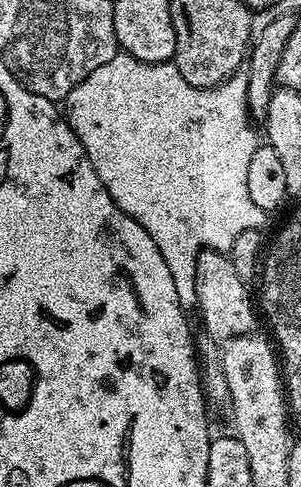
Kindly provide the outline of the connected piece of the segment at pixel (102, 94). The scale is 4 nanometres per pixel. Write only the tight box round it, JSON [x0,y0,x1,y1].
[64,51,268,311]

